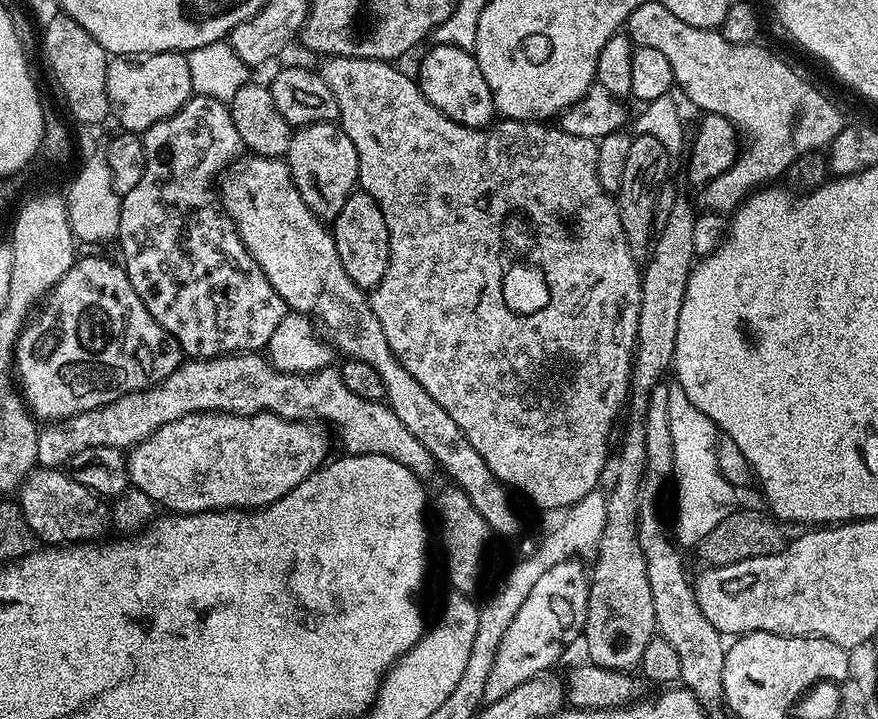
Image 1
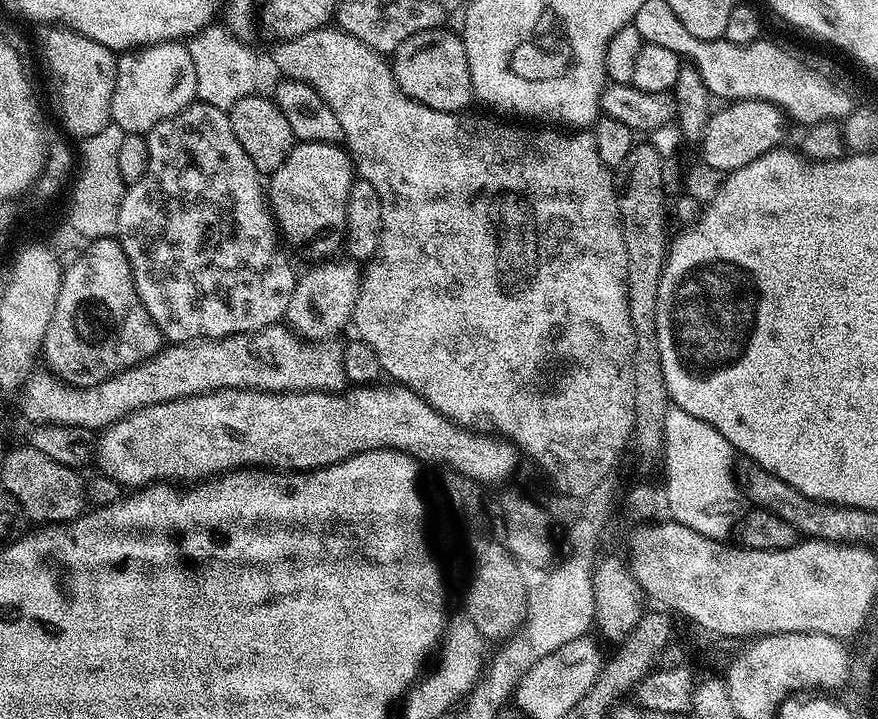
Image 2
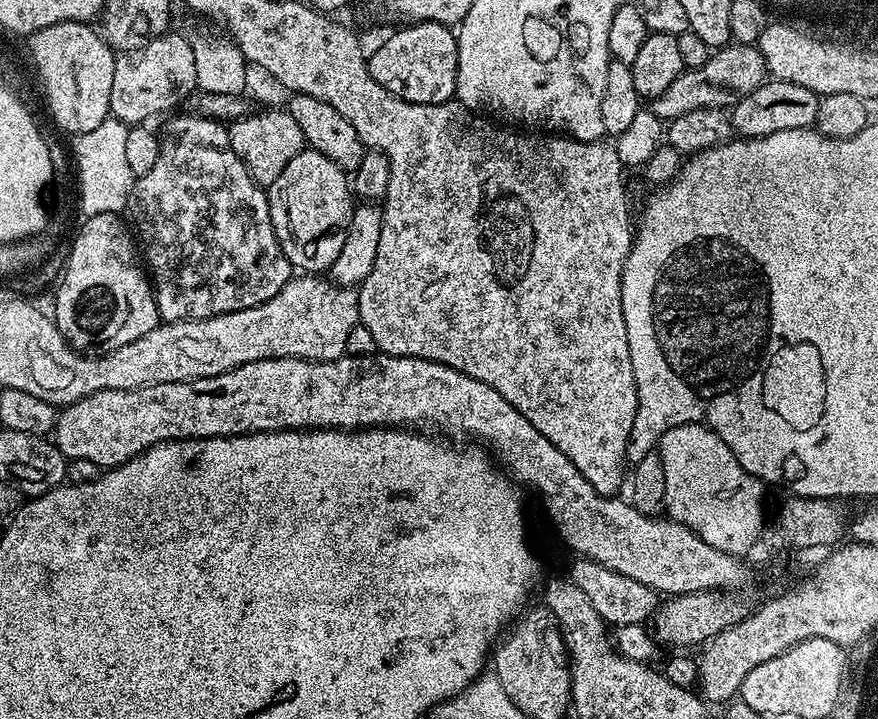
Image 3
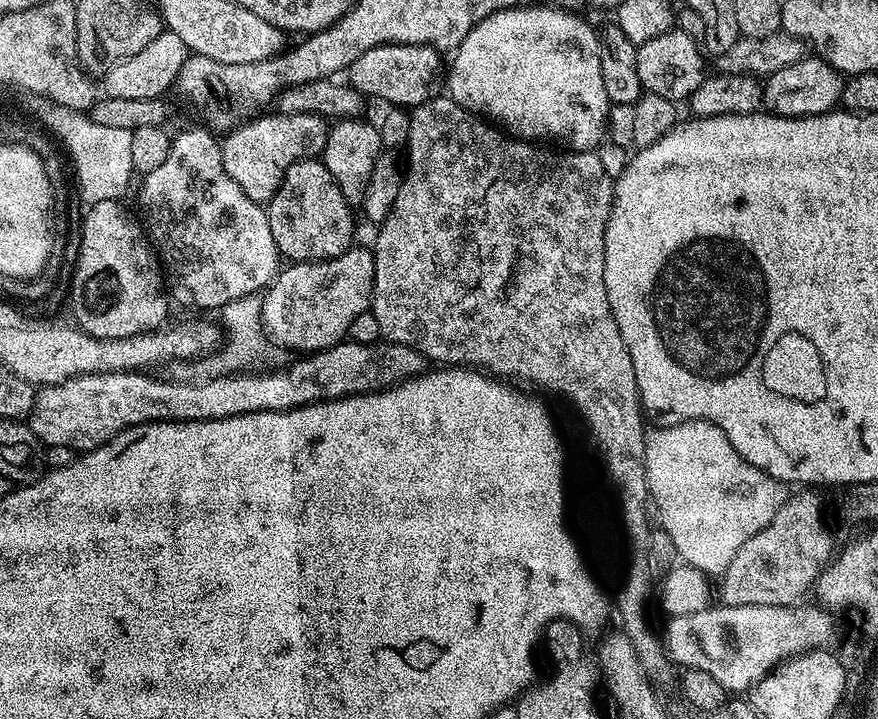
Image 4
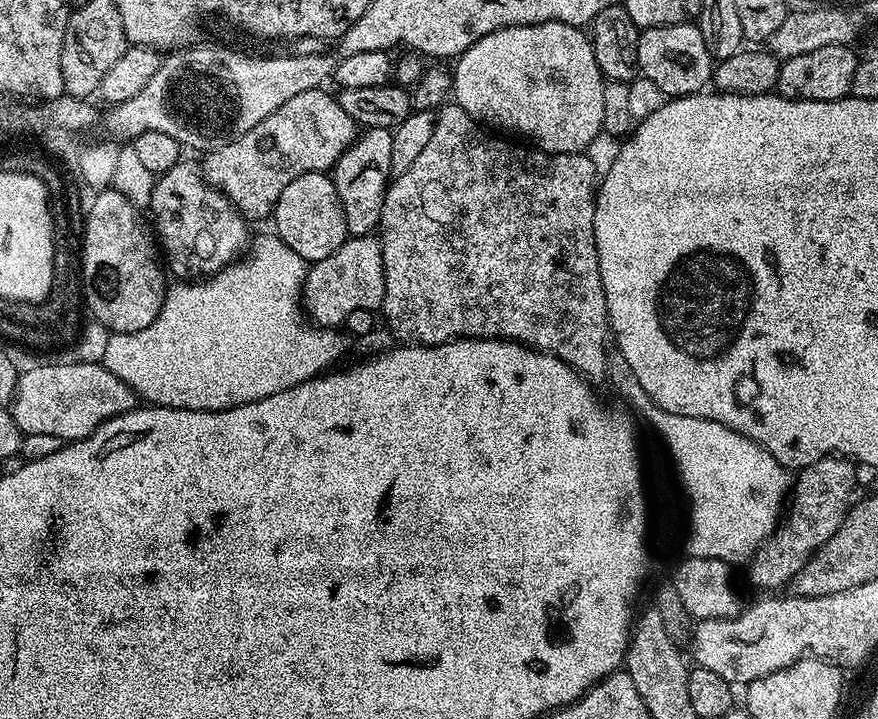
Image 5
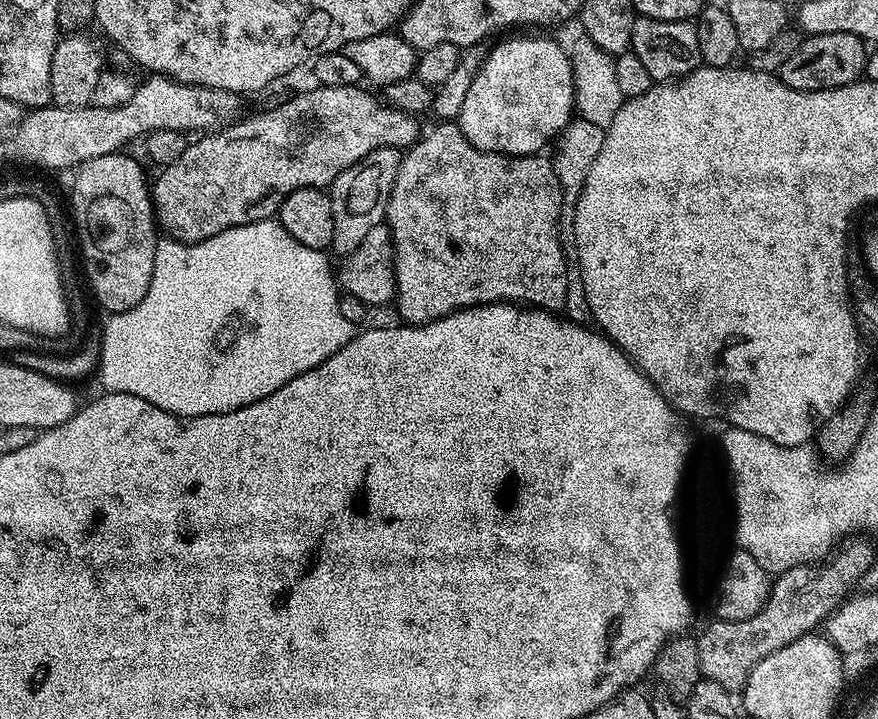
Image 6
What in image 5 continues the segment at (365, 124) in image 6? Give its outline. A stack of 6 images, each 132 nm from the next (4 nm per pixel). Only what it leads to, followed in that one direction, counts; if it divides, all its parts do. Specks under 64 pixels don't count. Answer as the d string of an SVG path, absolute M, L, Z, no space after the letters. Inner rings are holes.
M323 87L314 90L306 90L306 94L294 94L294 98L290 98L290 102L286 102L286 106L278 106L278 110L274 110L266 118L262 118L262 122L252 125L246 130L246 134L242 134L238 138L234 138L226 146L218 146L209 151L202 160L204 177L210 184L213 184L227 200L233 204L249 221L264 220L273 215L276 210L276 203L282 194L282 190L286 190L286 186L290 186L290 182L294 182L294 178L298 178L302 174L310 174L311 172L328 172L335 168L340 155L356 141L358 135L358 125L354 122L354 118L350 118L350 114L346 114L346 110L342 110L339 99L335 95L332 96L328 92L324 92Z

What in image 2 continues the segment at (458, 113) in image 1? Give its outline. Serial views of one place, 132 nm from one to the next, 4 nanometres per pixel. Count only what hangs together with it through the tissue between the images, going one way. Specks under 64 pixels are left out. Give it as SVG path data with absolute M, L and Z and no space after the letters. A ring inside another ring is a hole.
M447 27L431 28L422 30L406 38L399 44L395 52L391 53L390 63L394 82L410 98L422 102L422 106L430 106L430 110L442 110L443 112L463 112L469 107L468 103L473 103L472 83L470 82L470 66L466 62L466 50L463 39L452 32L447 32Z

